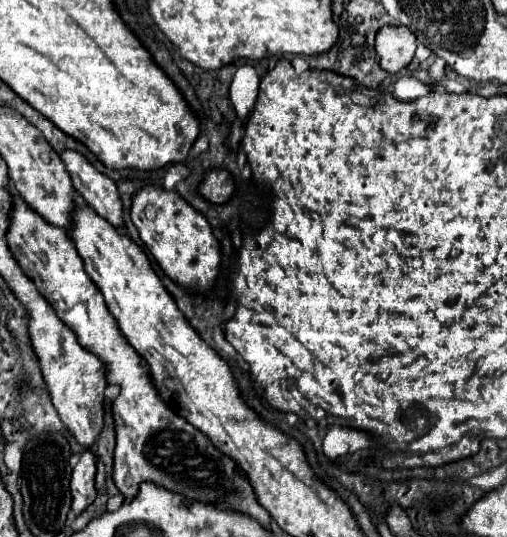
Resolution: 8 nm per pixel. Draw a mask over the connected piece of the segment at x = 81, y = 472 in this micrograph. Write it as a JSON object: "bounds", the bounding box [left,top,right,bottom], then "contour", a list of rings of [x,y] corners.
{"bounds":[71,449,97,515],"contour":[[[85,449],[81,453],[79,463],[73,467],[73,475],[71,475],[71,495],[73,495],[73,513],[79,515],[85,507],[89,507],[93,503],[93,499],[97,497],[97,489],[95,489],[95,473],[97,473],[97,457],[93,453],[93,449]]]}

